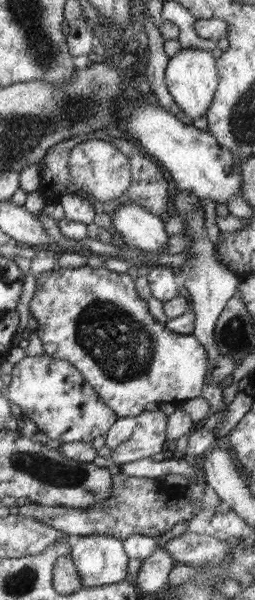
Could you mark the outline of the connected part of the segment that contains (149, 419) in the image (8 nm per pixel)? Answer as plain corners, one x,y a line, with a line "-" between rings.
160,409
144,410
135,417
137,426
124,443
112,451
113,470
124,463
133,463
161,453
167,447
166,428
168,415

